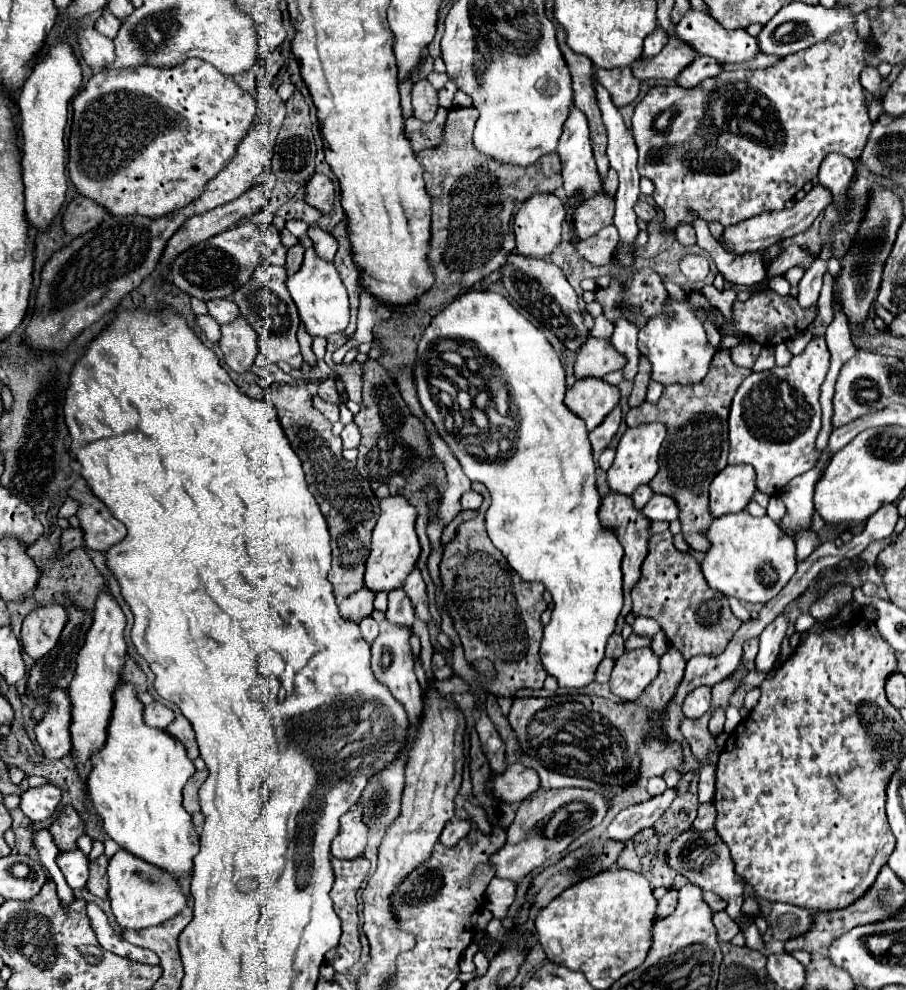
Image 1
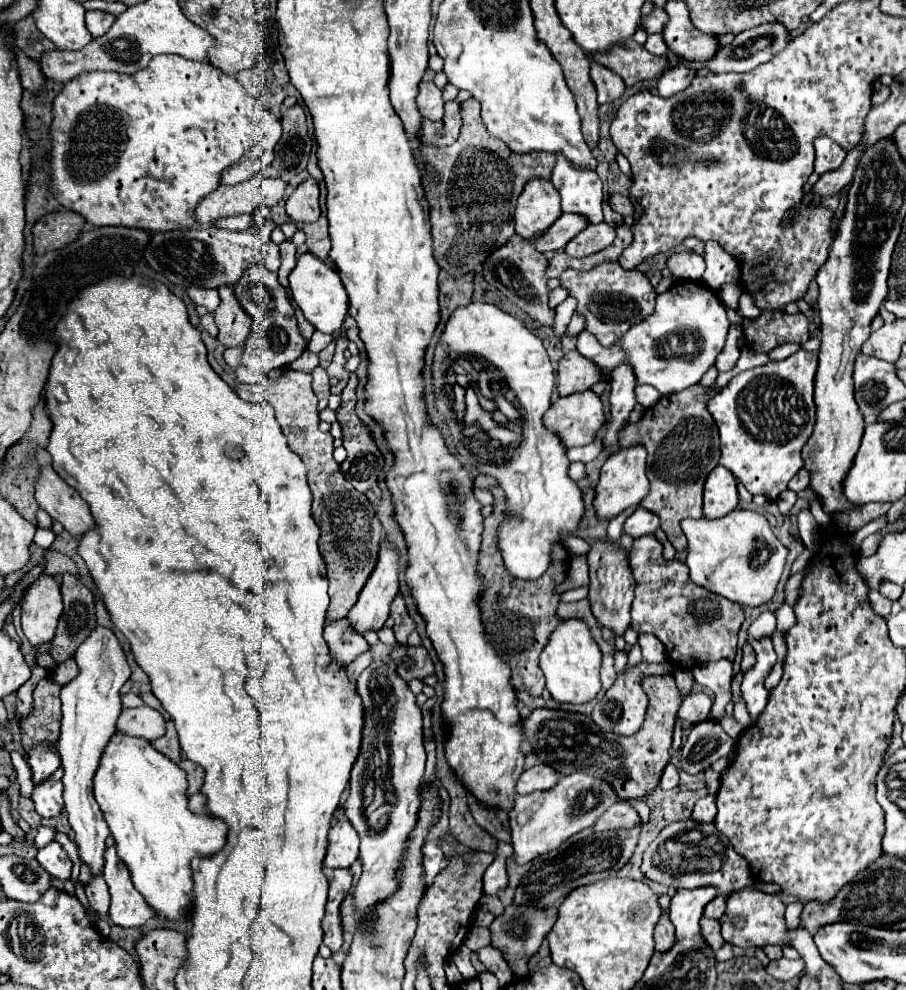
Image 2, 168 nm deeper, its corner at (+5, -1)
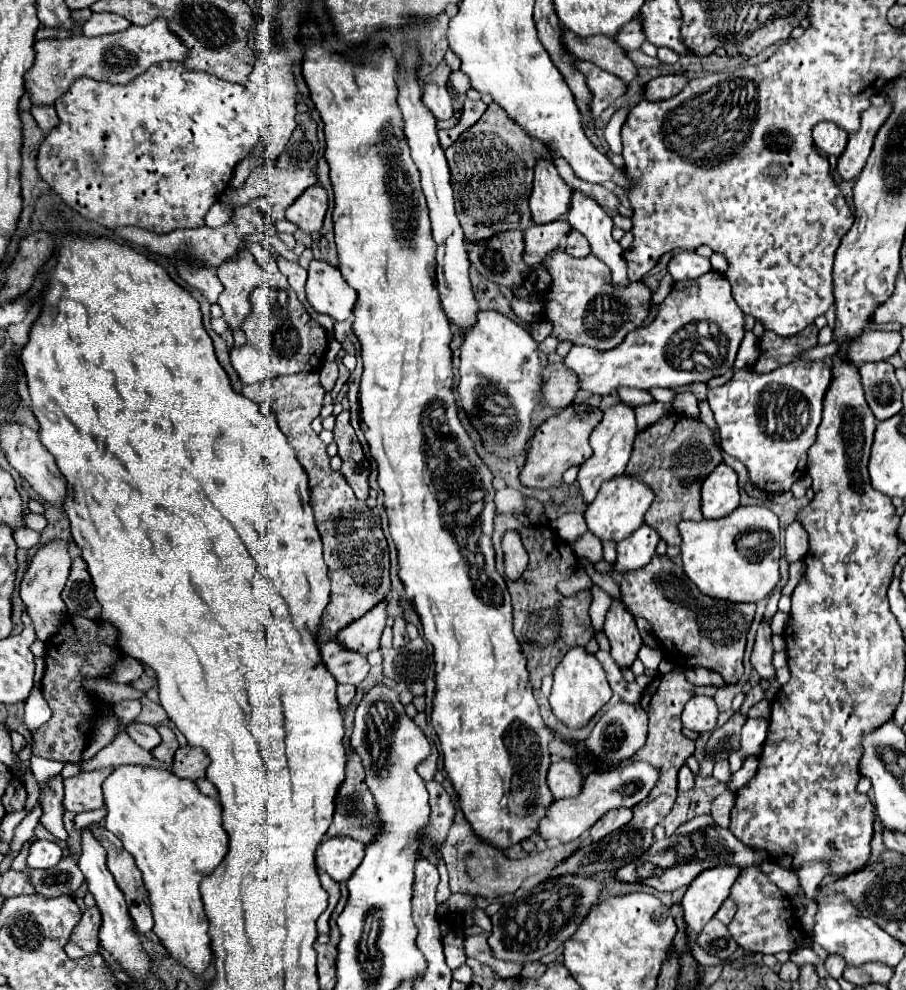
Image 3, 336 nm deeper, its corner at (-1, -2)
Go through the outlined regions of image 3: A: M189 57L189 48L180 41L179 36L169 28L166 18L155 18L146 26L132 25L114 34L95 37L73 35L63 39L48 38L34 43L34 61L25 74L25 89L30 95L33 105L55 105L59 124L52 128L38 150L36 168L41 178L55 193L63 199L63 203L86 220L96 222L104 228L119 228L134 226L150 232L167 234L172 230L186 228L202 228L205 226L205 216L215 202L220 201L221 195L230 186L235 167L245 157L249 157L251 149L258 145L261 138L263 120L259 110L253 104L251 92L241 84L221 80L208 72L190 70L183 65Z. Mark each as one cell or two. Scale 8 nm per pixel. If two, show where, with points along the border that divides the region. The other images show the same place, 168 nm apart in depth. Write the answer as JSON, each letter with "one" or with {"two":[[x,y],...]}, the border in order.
{"A":{"two":[[182,61],[158,61],[125,83],[79,76],[55,104]]}}

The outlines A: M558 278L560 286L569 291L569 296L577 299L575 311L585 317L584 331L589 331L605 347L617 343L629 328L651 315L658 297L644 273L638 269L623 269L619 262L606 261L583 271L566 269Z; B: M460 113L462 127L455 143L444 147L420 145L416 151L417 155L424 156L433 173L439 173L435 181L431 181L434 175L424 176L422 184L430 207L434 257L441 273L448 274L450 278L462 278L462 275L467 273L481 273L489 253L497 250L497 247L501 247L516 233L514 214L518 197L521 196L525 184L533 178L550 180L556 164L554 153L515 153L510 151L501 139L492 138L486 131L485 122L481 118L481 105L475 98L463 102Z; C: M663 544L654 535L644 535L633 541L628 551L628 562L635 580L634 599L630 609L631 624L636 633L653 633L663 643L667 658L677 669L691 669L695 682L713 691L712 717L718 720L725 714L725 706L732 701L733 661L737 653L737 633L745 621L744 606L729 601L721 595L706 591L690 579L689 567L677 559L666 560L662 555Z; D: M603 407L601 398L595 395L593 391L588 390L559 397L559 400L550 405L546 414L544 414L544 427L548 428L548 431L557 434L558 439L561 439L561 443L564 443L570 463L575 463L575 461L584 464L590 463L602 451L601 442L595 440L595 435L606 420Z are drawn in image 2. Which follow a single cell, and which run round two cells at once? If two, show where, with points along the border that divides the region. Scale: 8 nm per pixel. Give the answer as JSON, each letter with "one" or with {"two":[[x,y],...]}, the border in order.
{"A":"one","B":"one","C":{"two":[[732,662],[724,658],[716,659],[702,662],[691,669]]},"D":{"two":[[594,440],[589,444],[575,446],[566,450]]}}

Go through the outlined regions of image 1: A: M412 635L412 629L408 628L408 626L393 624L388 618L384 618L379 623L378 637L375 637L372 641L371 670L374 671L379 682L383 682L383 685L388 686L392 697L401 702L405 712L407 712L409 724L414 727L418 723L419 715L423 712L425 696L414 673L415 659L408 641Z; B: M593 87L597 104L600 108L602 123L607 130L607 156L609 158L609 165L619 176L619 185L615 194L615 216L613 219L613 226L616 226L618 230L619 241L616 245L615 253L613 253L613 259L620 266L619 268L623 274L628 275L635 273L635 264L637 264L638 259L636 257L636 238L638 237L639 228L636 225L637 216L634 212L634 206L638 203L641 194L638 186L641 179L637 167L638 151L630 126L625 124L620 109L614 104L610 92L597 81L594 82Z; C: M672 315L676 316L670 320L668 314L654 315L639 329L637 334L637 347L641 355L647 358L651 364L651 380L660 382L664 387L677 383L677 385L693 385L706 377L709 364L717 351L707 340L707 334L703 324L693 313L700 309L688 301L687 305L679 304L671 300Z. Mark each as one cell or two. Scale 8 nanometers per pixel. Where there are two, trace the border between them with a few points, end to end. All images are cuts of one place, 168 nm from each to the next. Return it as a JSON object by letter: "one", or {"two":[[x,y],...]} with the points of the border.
{"A":"one","B":"one","C":"one"}

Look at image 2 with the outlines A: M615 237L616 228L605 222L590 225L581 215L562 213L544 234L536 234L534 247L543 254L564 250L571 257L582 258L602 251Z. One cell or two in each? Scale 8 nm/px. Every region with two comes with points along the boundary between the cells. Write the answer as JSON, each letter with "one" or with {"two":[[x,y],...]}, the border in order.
{"A":{"two":[[587,223],[584,229],[564,249]]}}

